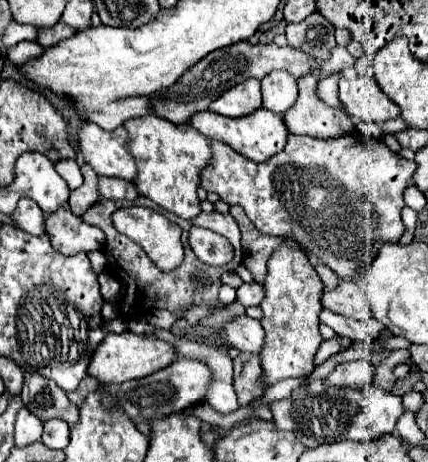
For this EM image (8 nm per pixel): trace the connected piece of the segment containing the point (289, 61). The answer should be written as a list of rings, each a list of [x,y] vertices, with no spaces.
[[[241,41],[241,43],[235,43],[231,47],[223,47],[223,49],[211,51],[209,57],[201,59],[189,71],[185,71],[185,75],[181,75],[181,79],[177,83],[173,83],[173,87],[163,89],[165,95],[169,95],[169,99],[165,99],[165,103],[161,103],[161,107],[157,107],[155,115],[171,121],[173,125],[183,125],[183,123],[189,123],[189,119],[195,113],[207,111],[209,103],[215,101],[217,97],[221,97],[227,89],[235,87],[237,83],[241,83],[241,81],[245,81],[249,77],[263,79],[267,73],[271,73],[275,69],[285,69],[293,77],[307,75],[313,69],[319,69],[321,75],[331,75],[331,73],[339,73],[339,71],[343,71],[347,67],[353,67],[353,65],[355,65],[355,59],[349,55],[349,51],[345,47],[333,47],[329,61],[315,63],[303,51],[293,49],[289,45],[287,47],[277,47],[275,43],[251,45],[247,41]]]

